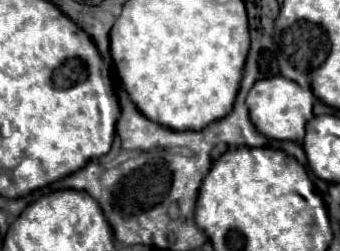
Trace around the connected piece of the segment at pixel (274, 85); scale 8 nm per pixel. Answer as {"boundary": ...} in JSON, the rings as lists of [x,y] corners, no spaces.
{"boundary":[[[275,75],[269,79],[259,79],[249,91],[249,97],[245,103],[249,109],[251,123],[261,135],[269,139],[279,139],[279,141],[301,143],[305,137],[305,123],[313,117],[313,101],[315,97],[309,89],[303,89],[295,81]]]}

